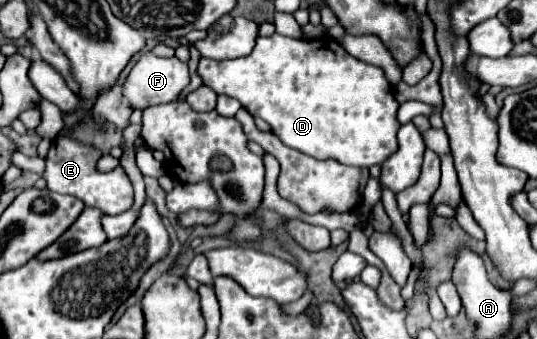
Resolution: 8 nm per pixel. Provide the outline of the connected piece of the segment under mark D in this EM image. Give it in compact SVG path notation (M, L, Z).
M273 34L269 38L259 36L253 52L243 58L225 62L201 58L199 74L205 86L213 88L217 94L237 98L249 114L263 118L283 144L309 156L335 158L341 160L341 164L371 168L373 164L383 164L383 160L397 150L395 136L399 122L395 116L399 102L393 96L393 86L385 80L381 68L351 56L329 36L315 40L297 40L281 34Z

